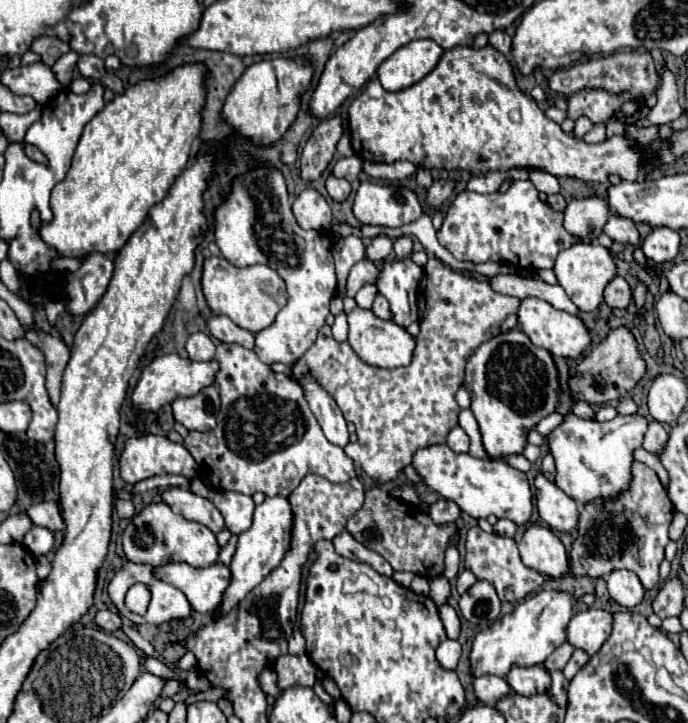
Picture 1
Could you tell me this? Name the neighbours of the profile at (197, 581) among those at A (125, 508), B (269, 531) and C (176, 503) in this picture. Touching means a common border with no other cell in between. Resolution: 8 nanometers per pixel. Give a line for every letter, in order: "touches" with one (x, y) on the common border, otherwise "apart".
A: apart
B: touches (226, 587)
C: apart

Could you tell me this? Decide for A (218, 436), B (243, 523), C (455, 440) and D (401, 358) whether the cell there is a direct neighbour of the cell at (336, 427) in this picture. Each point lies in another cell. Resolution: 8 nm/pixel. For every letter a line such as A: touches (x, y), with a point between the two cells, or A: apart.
A: touches (316, 418)
B: apart
C: apart
D: apart

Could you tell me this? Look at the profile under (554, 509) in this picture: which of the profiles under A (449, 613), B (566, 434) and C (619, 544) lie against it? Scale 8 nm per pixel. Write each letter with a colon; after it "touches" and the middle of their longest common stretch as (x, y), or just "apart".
A: apart
B: touches (566, 493)
C: touches (578, 519)

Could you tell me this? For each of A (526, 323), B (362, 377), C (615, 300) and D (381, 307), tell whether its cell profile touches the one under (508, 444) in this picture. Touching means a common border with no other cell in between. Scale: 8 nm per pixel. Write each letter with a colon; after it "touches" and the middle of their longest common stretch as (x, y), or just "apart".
A: touches (534, 343)
B: touches (479, 346)
C: apart
D: apart

